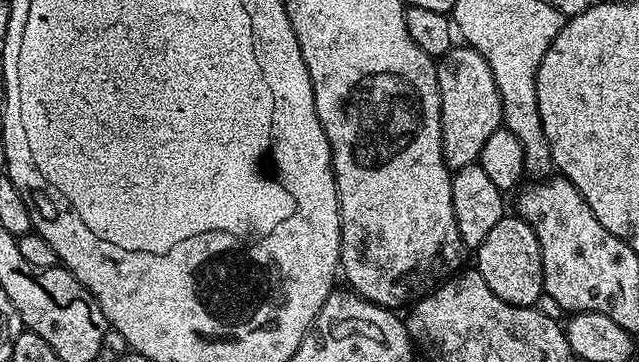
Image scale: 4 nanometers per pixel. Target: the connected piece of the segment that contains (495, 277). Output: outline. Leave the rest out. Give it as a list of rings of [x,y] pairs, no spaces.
[[[506,214],[499,220],[490,234],[486,234],[479,248],[475,249],[475,271],[486,278],[486,286],[502,302],[531,308],[539,305],[544,296],[544,279],[542,278],[542,250],[538,246],[538,234],[518,214]]]

